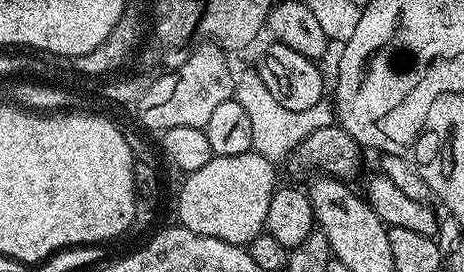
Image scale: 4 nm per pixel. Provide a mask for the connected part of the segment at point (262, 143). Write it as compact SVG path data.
M256 69L245 71L241 76L238 75L235 81L233 97L241 104L245 112L249 115L249 121L252 125L252 151L261 156L265 156L273 163L280 163L288 159L295 150L297 144L305 140L310 133L320 128L334 125L335 112L334 103L327 98L313 104L313 108L301 110L291 110L285 108L276 97L265 87L265 82L261 80Z

